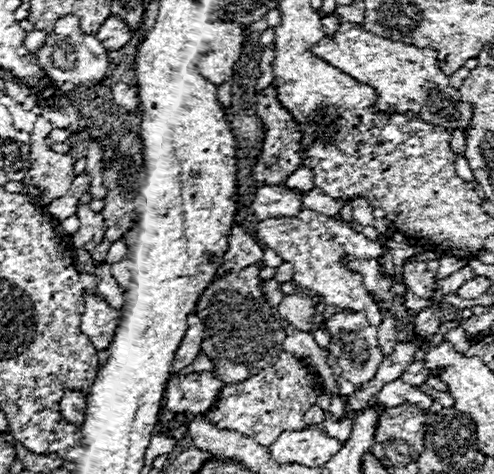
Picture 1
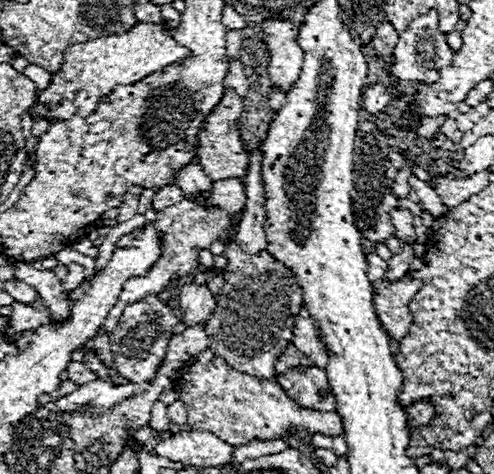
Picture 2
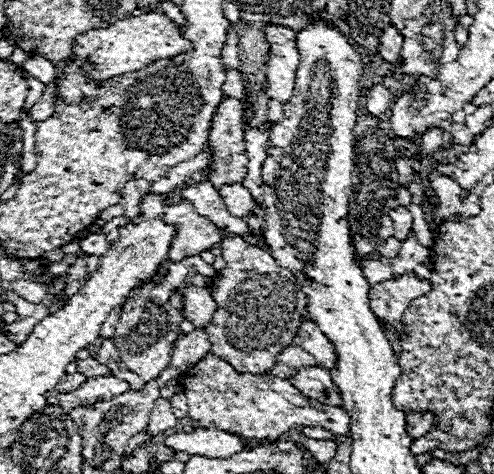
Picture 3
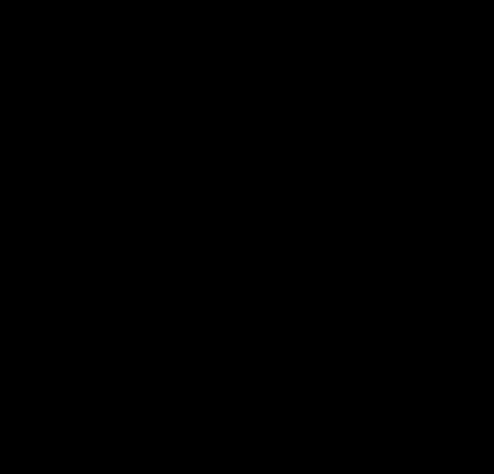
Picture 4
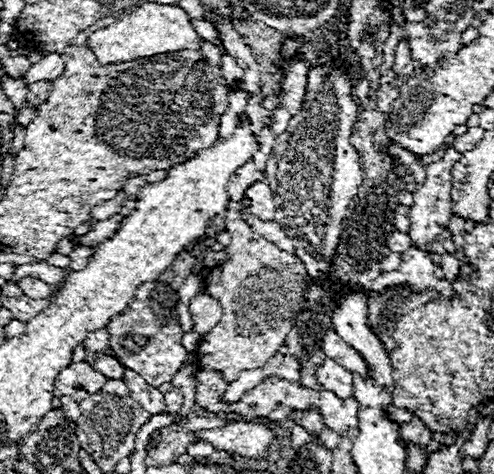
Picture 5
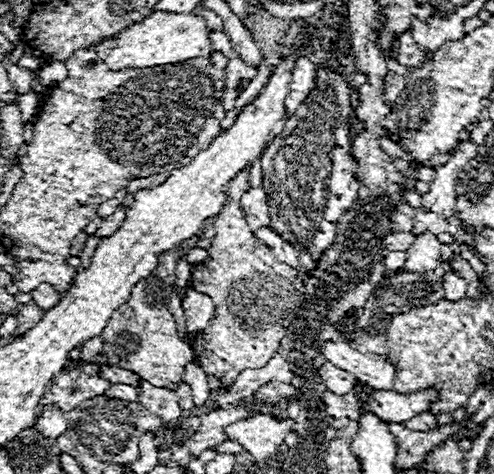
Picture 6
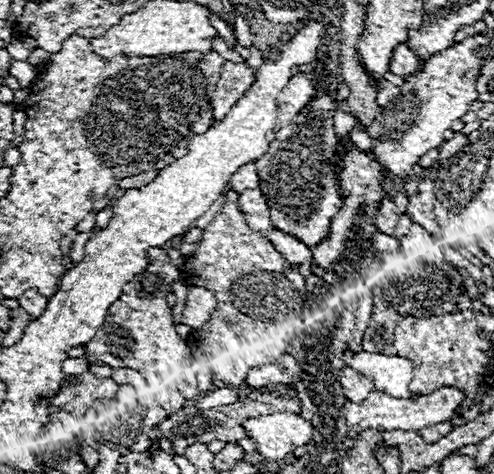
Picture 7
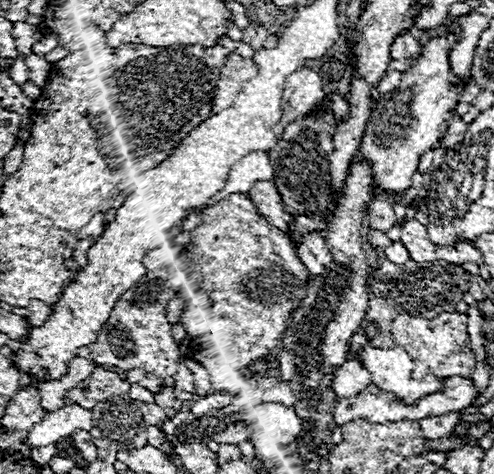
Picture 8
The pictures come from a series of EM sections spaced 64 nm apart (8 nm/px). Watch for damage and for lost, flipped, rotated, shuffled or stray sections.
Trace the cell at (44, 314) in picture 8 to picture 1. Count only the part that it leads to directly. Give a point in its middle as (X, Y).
(471, 290)

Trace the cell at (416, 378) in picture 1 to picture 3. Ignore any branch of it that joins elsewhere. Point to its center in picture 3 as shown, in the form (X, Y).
(91, 367)

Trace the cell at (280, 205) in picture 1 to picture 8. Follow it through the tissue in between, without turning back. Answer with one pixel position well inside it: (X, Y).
(269, 202)

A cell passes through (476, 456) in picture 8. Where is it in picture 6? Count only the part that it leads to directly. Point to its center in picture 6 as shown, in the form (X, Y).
(449, 460)

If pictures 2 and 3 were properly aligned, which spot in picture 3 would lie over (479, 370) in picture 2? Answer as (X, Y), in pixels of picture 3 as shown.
(480, 375)

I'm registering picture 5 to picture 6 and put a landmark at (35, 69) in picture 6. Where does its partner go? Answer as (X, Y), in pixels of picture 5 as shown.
(31, 59)

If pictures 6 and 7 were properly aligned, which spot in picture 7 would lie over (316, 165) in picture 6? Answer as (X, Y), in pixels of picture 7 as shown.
(311, 168)

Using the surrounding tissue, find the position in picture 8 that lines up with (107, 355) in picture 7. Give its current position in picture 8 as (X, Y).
(112, 358)

